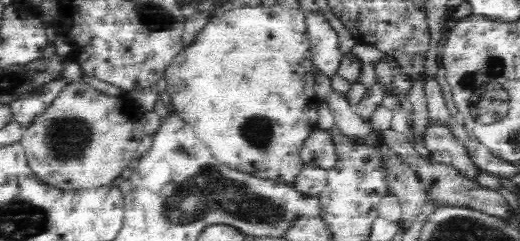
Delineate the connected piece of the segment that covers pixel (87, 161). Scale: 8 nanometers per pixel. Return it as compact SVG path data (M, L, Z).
M81 80L66 84L59 96L28 127L23 128L20 143L30 169L45 184L64 191L94 189L111 184L134 157L139 142L146 135L139 122L141 114L123 95L111 96Z

